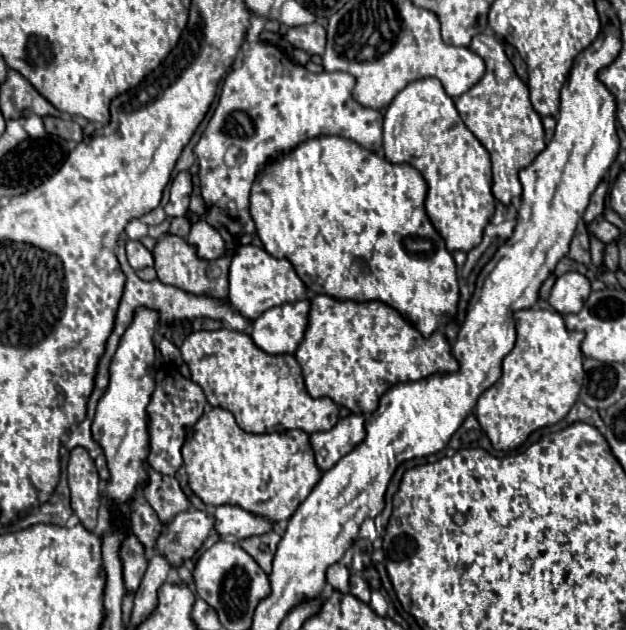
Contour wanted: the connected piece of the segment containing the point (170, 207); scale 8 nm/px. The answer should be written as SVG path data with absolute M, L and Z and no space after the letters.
M188 171L178 173L178 177L172 181L170 187L170 201L166 205L166 215L168 217L184 217L188 211L190 203L190 193L192 193L192 177Z

